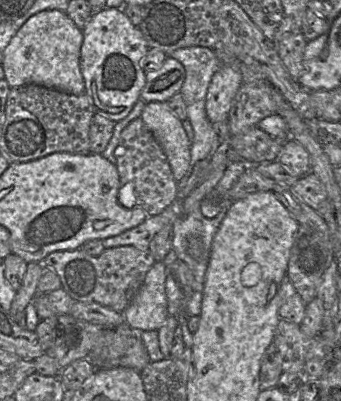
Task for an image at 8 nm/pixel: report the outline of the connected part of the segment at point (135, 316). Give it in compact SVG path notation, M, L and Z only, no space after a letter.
M155 262L142 286L124 310L125 323L132 329L158 331L169 316L166 296L167 267Z

